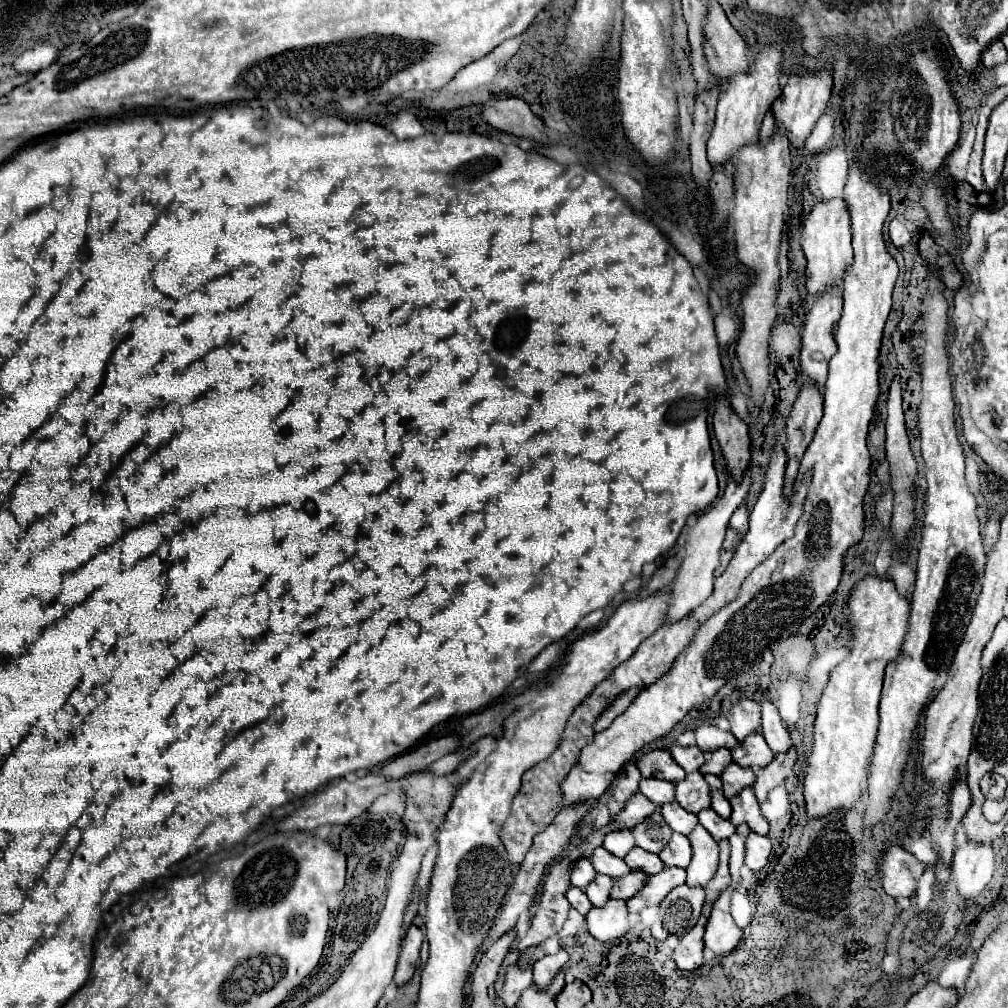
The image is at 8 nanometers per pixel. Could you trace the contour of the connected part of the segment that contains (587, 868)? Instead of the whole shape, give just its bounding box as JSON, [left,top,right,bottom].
[570,859,596,889]

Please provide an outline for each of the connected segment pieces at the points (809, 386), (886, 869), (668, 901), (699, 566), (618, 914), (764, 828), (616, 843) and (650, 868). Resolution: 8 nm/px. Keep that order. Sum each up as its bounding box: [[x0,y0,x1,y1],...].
[[786,381,824,485],[882,845,924,897],[660,885,704,935],[662,473,750,625],[586,899,630,941],[730,787,768,835],[602,829,636,859],[624,847,664,875]]

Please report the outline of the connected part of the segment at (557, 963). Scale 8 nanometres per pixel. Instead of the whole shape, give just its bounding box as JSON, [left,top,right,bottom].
[534,949,568,987]

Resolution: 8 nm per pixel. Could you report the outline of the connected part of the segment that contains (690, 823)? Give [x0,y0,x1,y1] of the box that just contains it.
[660,801,698,835]

